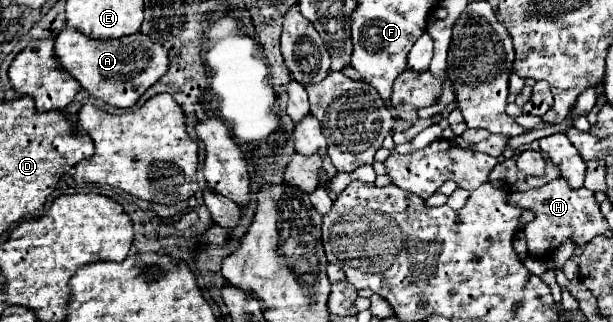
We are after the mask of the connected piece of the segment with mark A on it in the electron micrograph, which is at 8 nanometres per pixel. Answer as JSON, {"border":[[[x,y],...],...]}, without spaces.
{"border":[[[64,27],[56,37],[56,59],[80,85],[98,101],[114,107],[132,107],[140,95],[150,89],[170,67],[168,51],[158,41],[152,41],[144,33],[134,33],[120,39],[90,39],[76,33],[72,27]]]}

